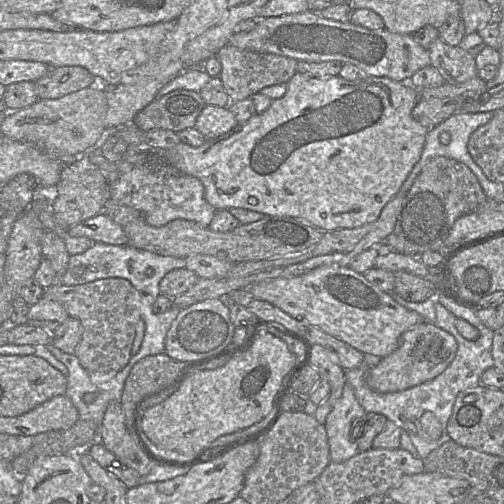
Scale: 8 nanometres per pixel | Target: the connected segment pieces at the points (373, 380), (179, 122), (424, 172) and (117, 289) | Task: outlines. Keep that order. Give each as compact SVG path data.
M422 323L408 329L400 337L398 347L371 368L367 384L375 392L389 393L409 389L440 375L452 362L457 351L455 338L432 323Z
M175 90L152 101L133 122L143 132L163 129L179 133L195 126L205 106L199 92Z
M435 156L431 158L422 168L416 179L414 180L411 188L407 192L402 207L400 210L399 215L397 216L396 224L393 229L393 231L383 240L383 245L381 246L382 250L392 250L404 255L408 256L421 256L425 252L438 252L438 253L445 253L447 251L447 248L445 246L445 238L447 237L447 234L449 230L451 229L454 222L462 215L465 215L467 213L471 213L477 209L477 207L484 203L487 200L487 197L476 177L476 175L471 171L471 169L465 165L462 162L459 162L457 160L447 158L444 156Z
M105 278L75 286L56 282L45 289L44 297L61 304L70 317L81 322L83 333L74 354L83 368L91 372L120 371L129 363L136 323L141 319L141 297L128 280Z

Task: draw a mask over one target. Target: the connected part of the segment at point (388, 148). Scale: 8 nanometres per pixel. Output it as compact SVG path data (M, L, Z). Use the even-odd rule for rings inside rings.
M296 72L287 82L285 95L277 100L272 100L264 112L250 118L243 124L239 124L234 130L223 136L207 139L200 147L192 147L180 142L169 149L155 150L155 152L150 153L151 160L154 161L152 163L166 163L183 174L199 179L205 188L204 197L206 201L217 211L244 208L267 216L302 218L326 232L344 228L358 228L378 219L384 206L399 192L421 157L429 129L412 117L412 110L418 101L418 89L409 83L397 82L388 77L366 77L349 81L340 76L315 78Z

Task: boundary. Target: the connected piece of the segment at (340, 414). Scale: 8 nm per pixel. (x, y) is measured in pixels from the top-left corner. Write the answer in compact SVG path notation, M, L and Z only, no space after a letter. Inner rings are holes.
M345 383L341 397L335 402L324 424L330 448L330 461L342 463L359 451L352 432L359 432L367 412L360 405L353 388ZM353 424L357 426L353 429ZM358 428L358 429L357 429Z

